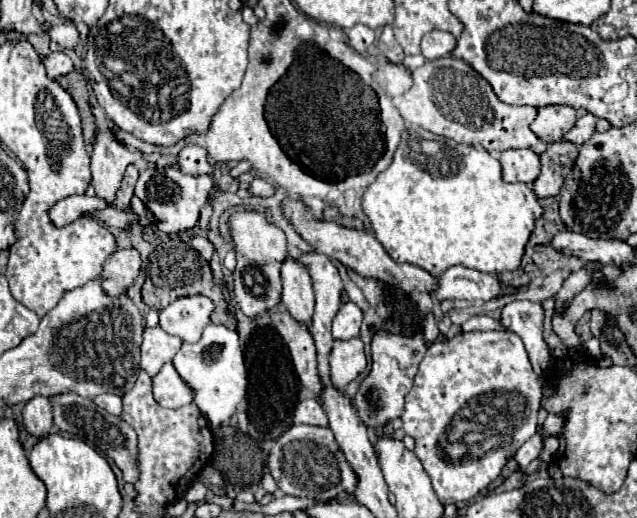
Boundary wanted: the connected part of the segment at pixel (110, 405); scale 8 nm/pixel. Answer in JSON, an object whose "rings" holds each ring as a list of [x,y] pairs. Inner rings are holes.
{"rings":[[[100,394],[94,398],[94,402],[96,402],[96,406],[100,406],[102,410],[106,410],[114,416],[122,414],[122,398],[116,394]]]}

